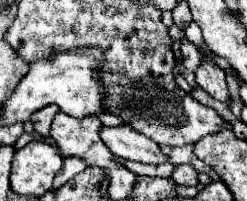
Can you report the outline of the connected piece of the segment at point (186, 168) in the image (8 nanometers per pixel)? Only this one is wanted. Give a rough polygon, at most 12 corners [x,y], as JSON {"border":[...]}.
{"border":[[177,165],[171,179],[177,185],[197,185],[193,165]]}

